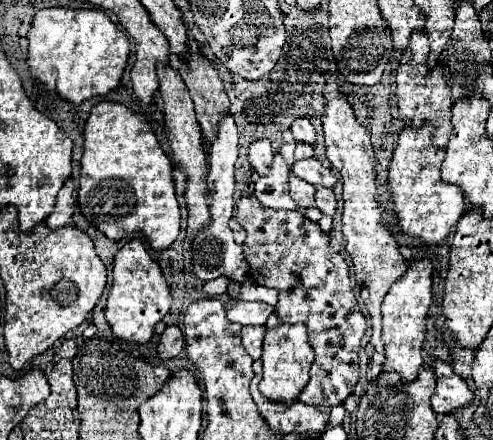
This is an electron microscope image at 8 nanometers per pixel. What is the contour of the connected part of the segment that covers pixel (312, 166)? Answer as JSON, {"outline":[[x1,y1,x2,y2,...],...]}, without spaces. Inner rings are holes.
{"outline":[[309,157,309,159,301,159,301,161,295,161,293,167,291,167,293,175,305,179,307,183,313,183,313,185,325,185,325,187,333,187,337,177,333,175,331,169,323,167,317,159]]}

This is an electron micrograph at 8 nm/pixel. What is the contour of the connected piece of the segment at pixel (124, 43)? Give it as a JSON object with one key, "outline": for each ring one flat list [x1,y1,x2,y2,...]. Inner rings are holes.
{"outline":[[41,9,33,17,27,39,27,65,33,79,73,105,81,105,89,97,113,91,119,85,129,59,129,39,125,31,99,9]]}

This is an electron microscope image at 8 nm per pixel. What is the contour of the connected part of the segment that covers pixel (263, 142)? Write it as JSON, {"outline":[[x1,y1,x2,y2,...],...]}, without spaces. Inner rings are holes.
{"outline":[[257,139,249,145,249,163,259,175,267,175,273,163,273,149,269,139]]}

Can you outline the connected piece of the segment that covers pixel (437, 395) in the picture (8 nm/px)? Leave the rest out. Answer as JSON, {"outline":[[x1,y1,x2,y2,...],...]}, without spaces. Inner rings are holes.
{"outline":[[441,359,433,361,433,371,437,377,437,387,431,397,431,407,435,413,453,413,455,409,473,401,473,393,467,383]]}

